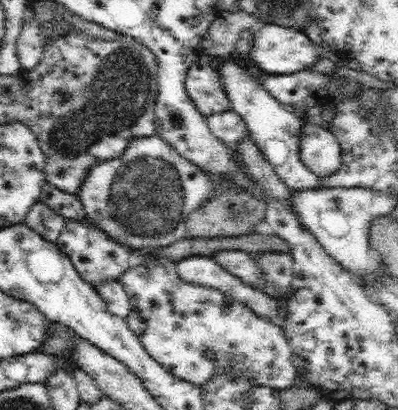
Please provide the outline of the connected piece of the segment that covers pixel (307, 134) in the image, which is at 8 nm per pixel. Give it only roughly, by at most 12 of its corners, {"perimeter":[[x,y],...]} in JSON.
{"perimeter":[[309,121],[299,157],[318,177],[342,164],[334,133]]}

